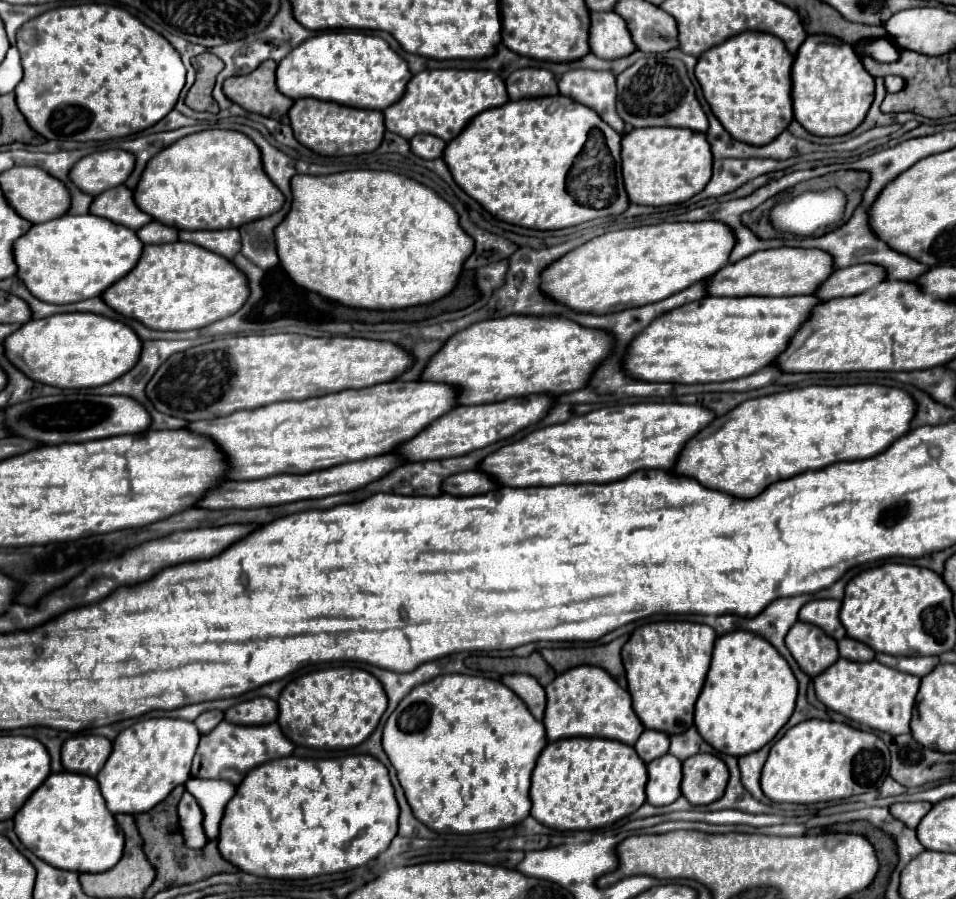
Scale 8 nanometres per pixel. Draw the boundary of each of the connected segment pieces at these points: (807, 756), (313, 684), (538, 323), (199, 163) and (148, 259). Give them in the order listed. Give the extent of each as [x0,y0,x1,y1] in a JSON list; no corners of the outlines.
[[761,719,891,803],[277,667,387,749],[421,315,613,405],[133,129,285,229],[101,243,249,331]]

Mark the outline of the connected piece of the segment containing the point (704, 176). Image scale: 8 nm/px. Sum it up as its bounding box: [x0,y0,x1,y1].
[621,127,713,205]

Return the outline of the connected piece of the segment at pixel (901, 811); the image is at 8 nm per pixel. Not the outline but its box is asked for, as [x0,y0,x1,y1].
[889,803,931,829]

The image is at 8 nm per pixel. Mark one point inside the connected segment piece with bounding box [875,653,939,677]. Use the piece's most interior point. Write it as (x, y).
(920, 666)

